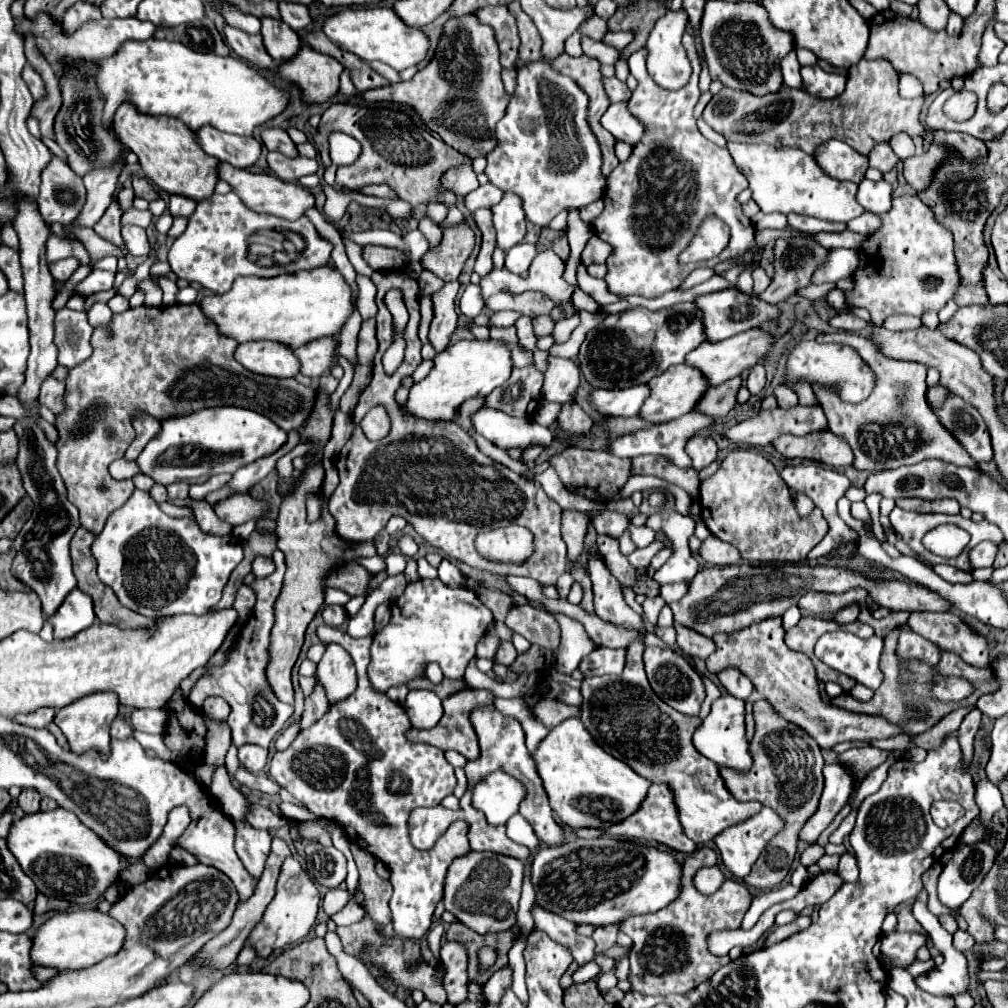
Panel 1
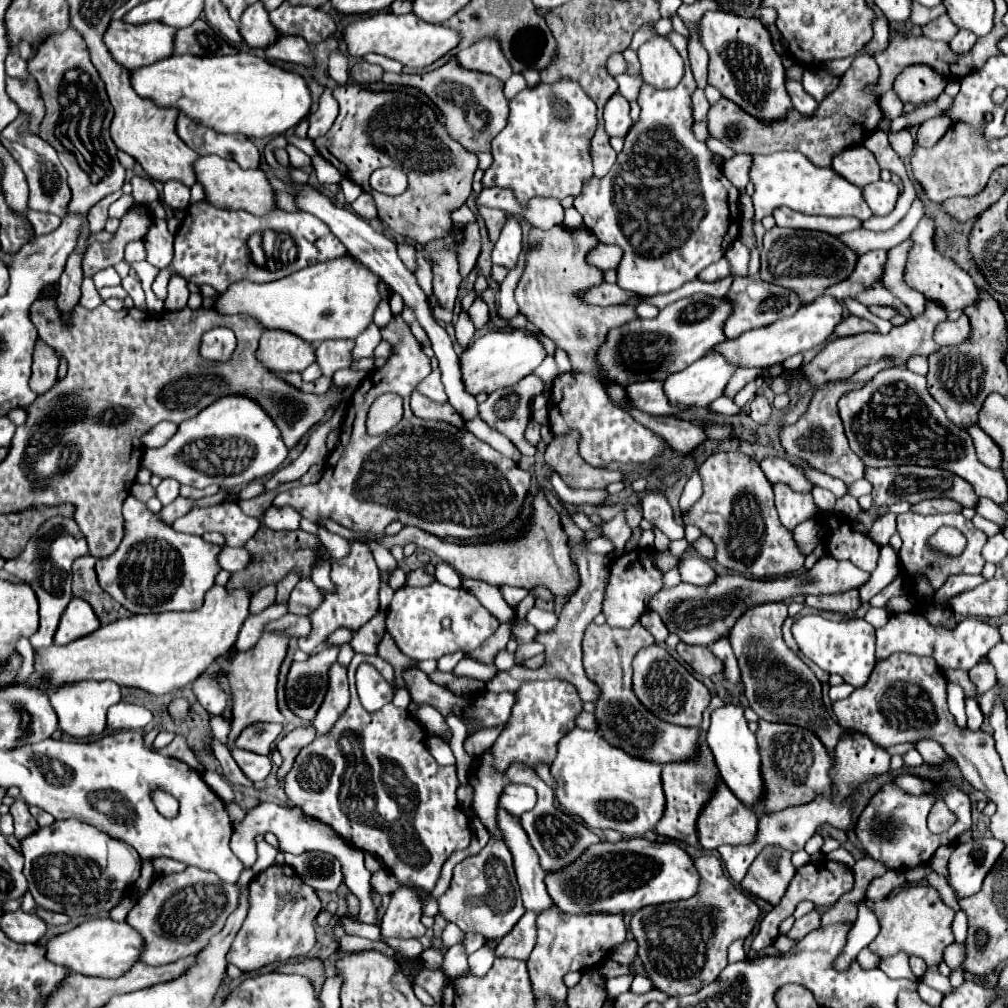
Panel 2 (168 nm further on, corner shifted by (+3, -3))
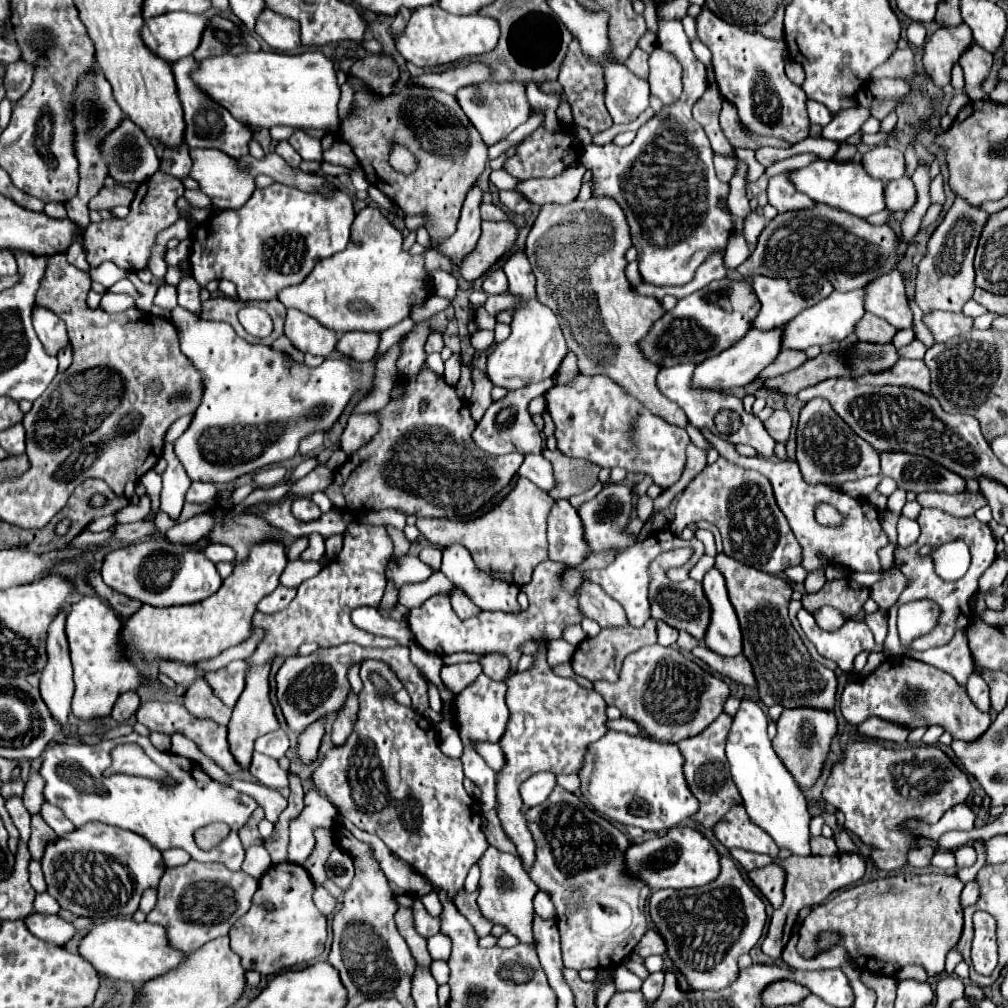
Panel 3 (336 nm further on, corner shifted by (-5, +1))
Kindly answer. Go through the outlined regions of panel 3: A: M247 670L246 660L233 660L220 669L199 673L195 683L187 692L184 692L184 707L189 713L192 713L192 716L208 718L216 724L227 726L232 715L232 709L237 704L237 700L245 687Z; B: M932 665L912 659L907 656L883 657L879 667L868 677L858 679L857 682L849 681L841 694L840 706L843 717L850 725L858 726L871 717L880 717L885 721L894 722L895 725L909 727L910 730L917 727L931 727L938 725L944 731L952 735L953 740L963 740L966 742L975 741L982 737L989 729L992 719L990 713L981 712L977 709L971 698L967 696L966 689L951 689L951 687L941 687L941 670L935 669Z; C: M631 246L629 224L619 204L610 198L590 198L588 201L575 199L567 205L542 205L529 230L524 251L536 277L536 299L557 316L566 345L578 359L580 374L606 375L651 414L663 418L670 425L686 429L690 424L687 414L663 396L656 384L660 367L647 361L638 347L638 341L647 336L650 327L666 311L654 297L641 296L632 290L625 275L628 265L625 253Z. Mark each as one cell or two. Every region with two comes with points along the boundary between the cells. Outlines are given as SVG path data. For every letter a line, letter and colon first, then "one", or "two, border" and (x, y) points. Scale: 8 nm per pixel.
A: two, border (201, 673), (210, 690), (231, 710)
B: one
C: one

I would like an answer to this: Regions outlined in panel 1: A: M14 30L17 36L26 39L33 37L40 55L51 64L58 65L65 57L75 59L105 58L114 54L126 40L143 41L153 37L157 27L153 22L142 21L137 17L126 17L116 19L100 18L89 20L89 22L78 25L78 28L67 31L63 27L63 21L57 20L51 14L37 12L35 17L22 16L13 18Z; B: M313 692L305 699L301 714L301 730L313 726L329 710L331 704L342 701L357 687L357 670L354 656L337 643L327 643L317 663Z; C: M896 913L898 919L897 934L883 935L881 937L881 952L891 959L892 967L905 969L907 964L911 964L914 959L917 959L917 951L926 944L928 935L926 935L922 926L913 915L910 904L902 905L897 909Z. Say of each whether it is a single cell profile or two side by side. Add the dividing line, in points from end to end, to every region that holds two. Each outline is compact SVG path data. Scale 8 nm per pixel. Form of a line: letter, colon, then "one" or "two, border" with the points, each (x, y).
A: one
B: two, border (317, 673), (319, 682), (324, 688), (325, 695), (330, 704)
C: two, border (897, 933), (904, 930), (924, 933)

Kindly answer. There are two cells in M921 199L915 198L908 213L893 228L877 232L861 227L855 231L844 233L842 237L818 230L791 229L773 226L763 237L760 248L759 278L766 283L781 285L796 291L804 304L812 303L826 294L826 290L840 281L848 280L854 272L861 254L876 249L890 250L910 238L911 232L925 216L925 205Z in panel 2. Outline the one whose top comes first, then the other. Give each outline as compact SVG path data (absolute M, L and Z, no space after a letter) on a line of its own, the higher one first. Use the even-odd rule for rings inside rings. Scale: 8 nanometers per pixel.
M915 198L908 213L887 231L877 232L861 227L861 229L844 233L841 238L859 256L876 249L889 251L896 245L900 245L905 239L910 238L911 232L925 216L926 208L923 204L921 199Z
M773 226L764 234L760 248L759 278L766 283L781 285L796 291L804 304L812 303L840 281L848 280L858 258L840 236L818 230L791 229Z

